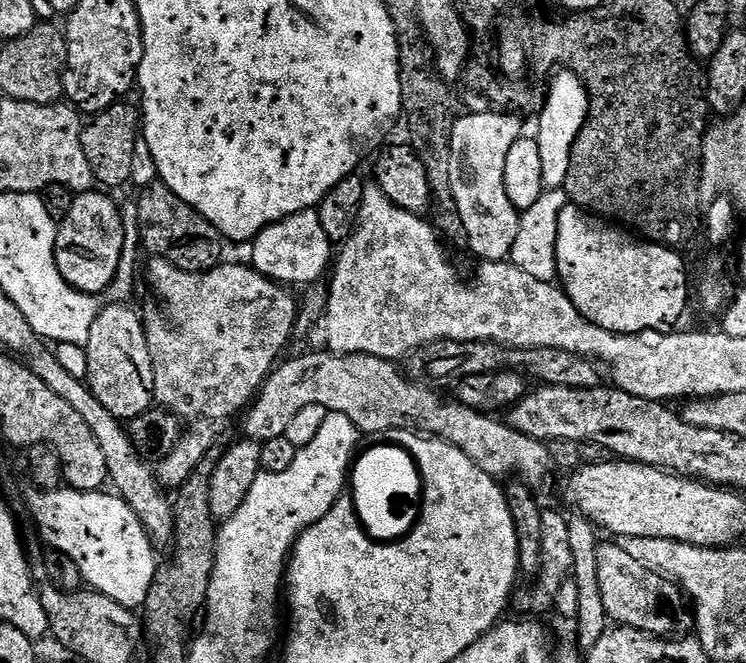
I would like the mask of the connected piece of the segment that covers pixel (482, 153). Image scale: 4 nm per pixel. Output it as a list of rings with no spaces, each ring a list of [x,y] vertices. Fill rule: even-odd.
[[[489,110],[487,112],[468,112],[460,114],[452,121],[452,145],[450,146],[450,182],[454,194],[454,201],[458,204],[458,211],[462,216],[462,222],[465,223],[465,228],[468,231],[467,247],[472,247],[472,252],[476,256],[481,256],[479,259],[484,262],[504,262],[511,257],[512,247],[518,238],[518,230],[520,229],[521,213],[510,202],[510,198],[506,194],[506,154],[510,154],[510,146],[514,146],[514,142],[521,139],[520,120],[516,116],[507,116],[507,111],[504,110]]]

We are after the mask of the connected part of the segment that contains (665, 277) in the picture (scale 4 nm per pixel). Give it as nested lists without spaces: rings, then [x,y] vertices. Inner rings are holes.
[[[565,203],[556,223],[556,274],[564,293],[594,326],[618,334],[672,330],[690,304],[690,284],[679,251],[645,242],[615,223]]]

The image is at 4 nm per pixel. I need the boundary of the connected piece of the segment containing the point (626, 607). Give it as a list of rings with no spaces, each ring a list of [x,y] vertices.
[[[618,542],[599,543],[596,547],[598,561],[598,586],[602,604],[609,621],[619,627],[638,629],[658,638],[669,635],[673,618],[662,610],[664,600],[676,604],[682,600],[677,585],[667,582],[655,572],[646,570],[640,562],[635,562],[622,550]]]

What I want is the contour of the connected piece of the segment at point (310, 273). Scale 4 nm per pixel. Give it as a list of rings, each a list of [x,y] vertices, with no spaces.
[[[316,210],[299,212],[276,224],[269,224],[256,235],[255,240],[251,241],[250,248],[251,267],[261,272],[266,279],[274,280],[281,286],[293,286],[292,284],[307,286],[317,283],[321,279],[319,276],[324,271],[325,273],[329,271],[334,260],[333,241],[328,240]]]

